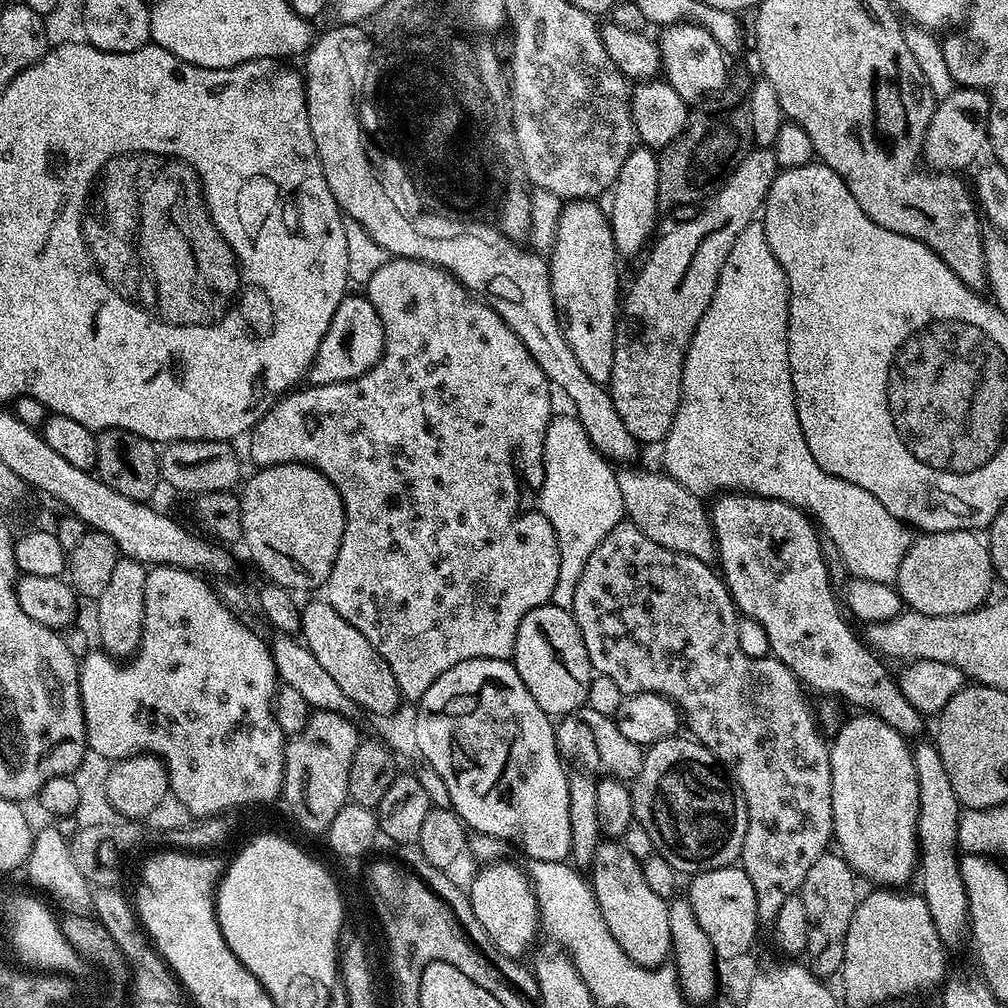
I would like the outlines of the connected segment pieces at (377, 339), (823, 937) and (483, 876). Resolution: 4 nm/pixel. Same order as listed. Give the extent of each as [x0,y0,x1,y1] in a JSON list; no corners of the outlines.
[[306,295,384,385],[799,850,858,978],[470,858,541,957]]

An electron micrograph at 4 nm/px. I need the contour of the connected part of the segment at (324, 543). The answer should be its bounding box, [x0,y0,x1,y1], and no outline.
[239,464,344,593]

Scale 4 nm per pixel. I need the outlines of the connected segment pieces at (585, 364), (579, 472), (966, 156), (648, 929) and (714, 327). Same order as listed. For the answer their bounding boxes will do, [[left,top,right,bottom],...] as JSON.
[[547,199,622,385],[538,415,625,610],[923,88,989,172],[590,839,672,968],[662,223,913,584]]

